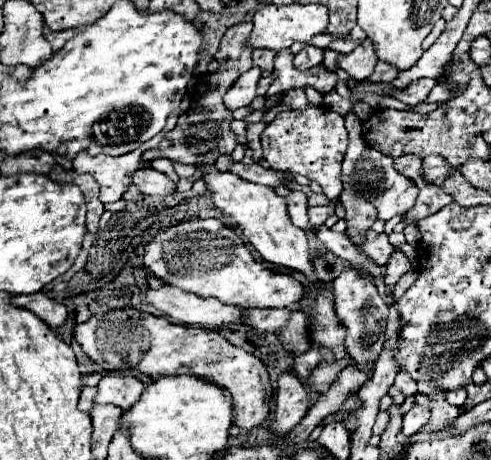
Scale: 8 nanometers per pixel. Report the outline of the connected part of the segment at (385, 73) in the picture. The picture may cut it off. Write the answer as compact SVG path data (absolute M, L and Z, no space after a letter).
M379 61L373 75L367 79L367 81L385 81L385 83L393 83L395 77L397 77L399 69L395 69L393 65L387 65L385 61Z

